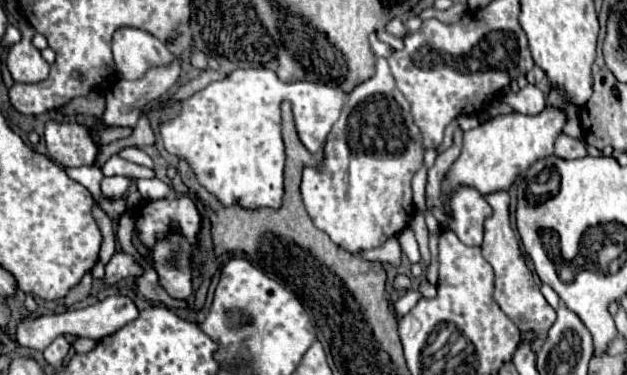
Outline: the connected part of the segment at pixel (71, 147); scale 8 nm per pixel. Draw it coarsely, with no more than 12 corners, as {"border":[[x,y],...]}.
{"border":[[46,123],[50,157],[64,167],[92,165],[98,145],[84,125]]}

